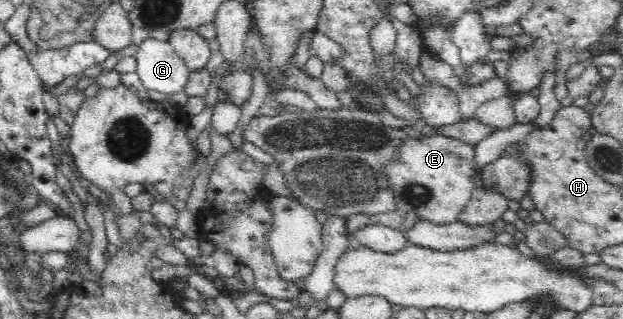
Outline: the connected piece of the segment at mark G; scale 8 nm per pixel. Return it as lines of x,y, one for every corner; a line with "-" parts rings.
145,39
136,54
136,73
153,96
169,97
189,83
192,72
167,41

